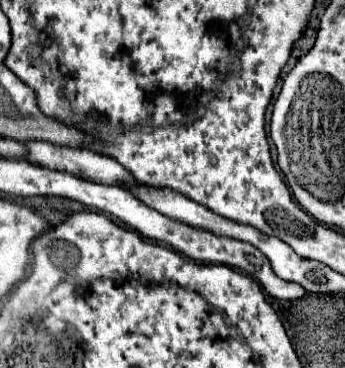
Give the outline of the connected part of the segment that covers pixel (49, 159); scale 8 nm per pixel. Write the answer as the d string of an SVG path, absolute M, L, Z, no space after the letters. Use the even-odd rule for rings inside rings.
M35 141L35 143L27 143L29 149L29 159L35 161L41 167L47 169L55 169L55 171L65 171L65 173L75 173L75 177L83 177L85 181L95 181L101 185L115 185L115 187L125 187L125 189L135 189L135 185L143 185L139 181L135 181L135 177L131 177L131 173L127 173L127 169L123 169L123 165L119 165L115 159L87 151L87 149L57 149L51 143L43 143L43 141Z

